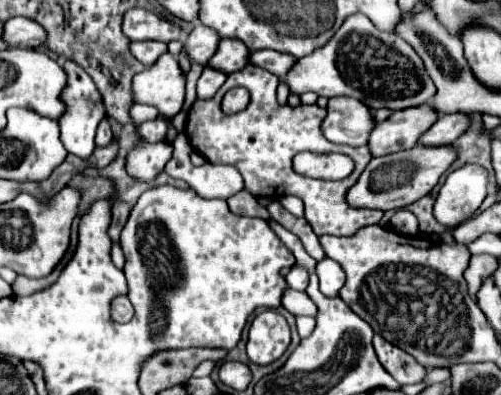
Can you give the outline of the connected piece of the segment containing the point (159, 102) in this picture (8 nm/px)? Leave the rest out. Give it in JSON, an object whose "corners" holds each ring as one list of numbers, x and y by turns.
{"corners":[[171,53,161,55,151,67,137,73,131,83,133,101,157,107,167,123,169,141,173,143,177,137,171,119,181,111,185,99,185,77,179,69,177,59]]}

